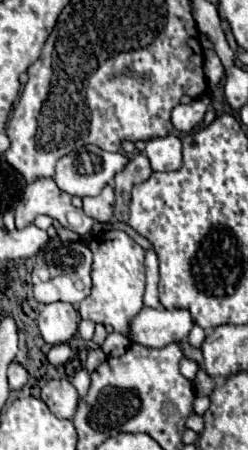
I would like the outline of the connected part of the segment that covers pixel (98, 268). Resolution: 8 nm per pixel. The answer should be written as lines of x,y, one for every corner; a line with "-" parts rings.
109,230
93,236
87,244
93,252
93,288
91,294
79,304
79,314
81,318
89,318
105,326
109,324
115,332
125,334
125,324
129,324
129,320
133,320
133,316
137,316
143,308
145,250
121,230

